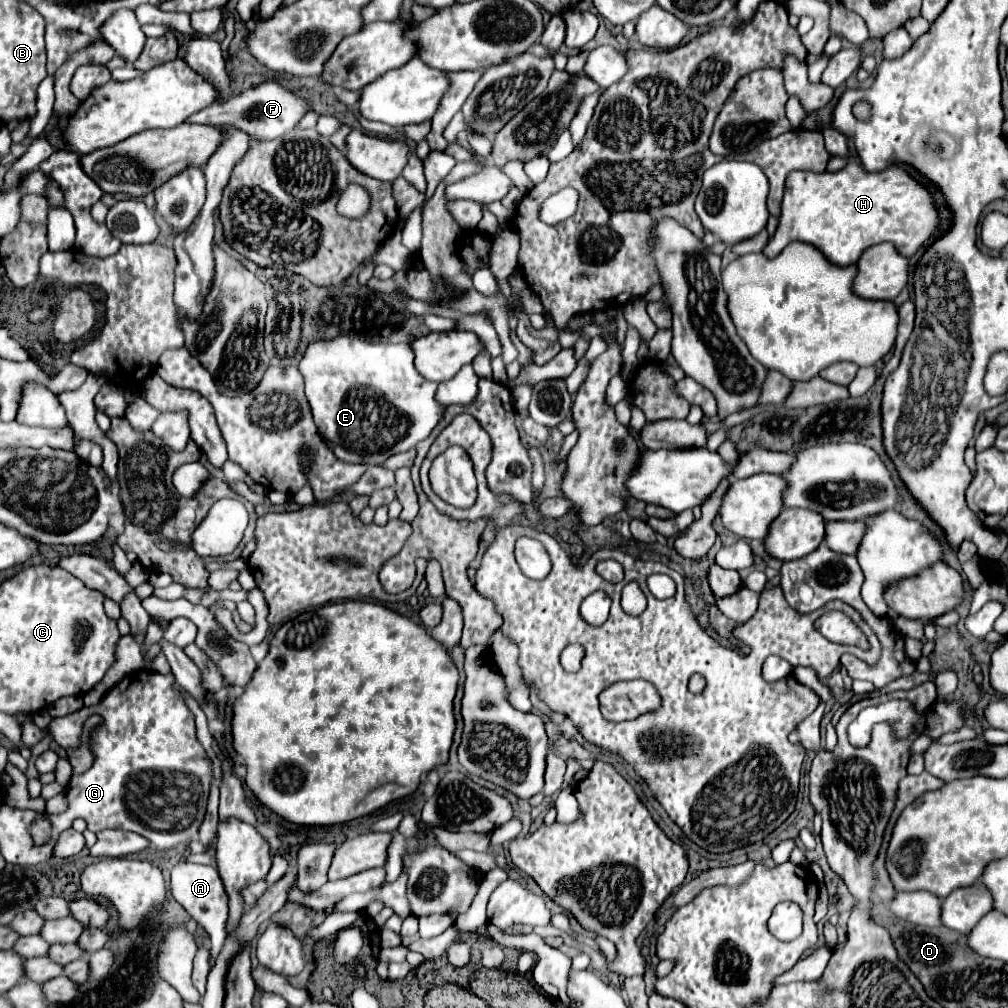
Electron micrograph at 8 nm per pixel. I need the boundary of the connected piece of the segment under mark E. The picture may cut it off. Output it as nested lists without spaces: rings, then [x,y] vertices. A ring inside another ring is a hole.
[[[337,336],[335,340],[319,340],[309,344],[299,370],[305,378],[305,394],[313,410],[319,434],[333,454],[349,464],[381,466],[387,458],[407,452],[425,440],[443,420],[445,406],[437,402],[435,392],[439,382],[425,380],[415,364],[415,352],[409,344],[369,344],[357,336]]]

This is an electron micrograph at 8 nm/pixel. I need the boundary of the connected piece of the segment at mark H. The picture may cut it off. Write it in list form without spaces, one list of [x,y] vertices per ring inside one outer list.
[[[849,162],[837,172],[791,172],[791,176],[787,176],[779,228],[775,236],[769,238],[769,244],[765,246],[763,254],[767,258],[775,258],[789,242],[799,240],[817,246],[833,264],[849,266],[855,264],[869,246],[893,242],[899,252],[903,252],[903,256],[913,258],[917,252],[927,250],[931,242],[941,236],[941,226],[943,222],[939,206],[935,204],[931,190],[923,182],[915,180],[903,166],[893,164],[881,172],[867,172],[857,162]]]

